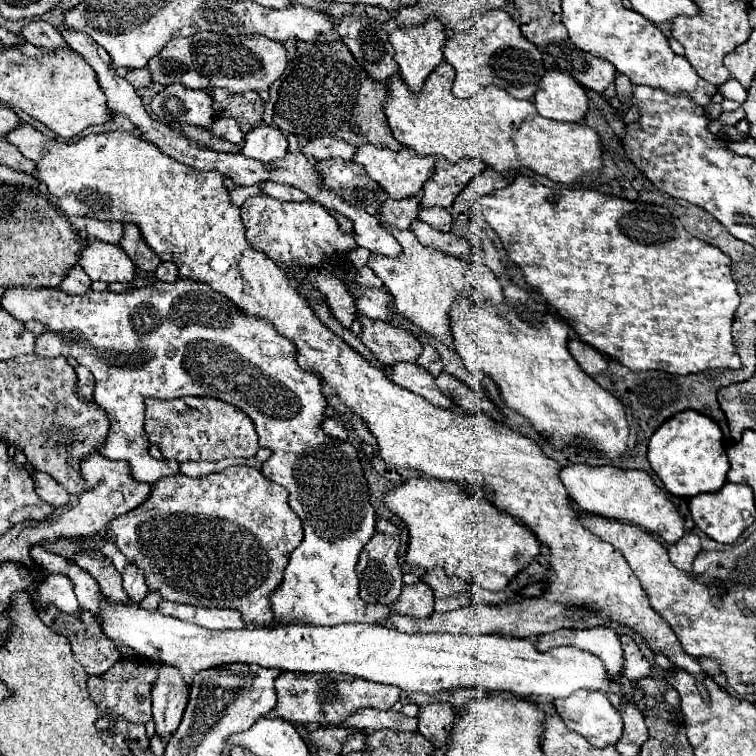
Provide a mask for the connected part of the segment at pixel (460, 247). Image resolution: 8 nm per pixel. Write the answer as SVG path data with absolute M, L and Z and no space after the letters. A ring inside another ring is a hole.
M419 218L411 224L411 230L415 232L417 240L423 240L425 246L429 246L429 248L435 248L439 252L447 252L447 254L457 256L457 258L471 254L471 246L465 240L461 240L461 238L457 238L453 234L445 234L445 232L433 230L431 226L427 226Z

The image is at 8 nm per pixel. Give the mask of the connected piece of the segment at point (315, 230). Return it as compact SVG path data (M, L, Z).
M265 194L249 196L241 206L241 220L245 226L247 242L269 256L283 268L287 278L295 278L299 270L321 266L323 262L345 260L357 248L355 234L343 234L337 220L317 202L279 202Z

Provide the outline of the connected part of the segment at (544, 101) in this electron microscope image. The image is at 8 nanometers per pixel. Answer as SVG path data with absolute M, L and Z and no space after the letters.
M557 68L541 78L533 102L543 118L559 122L583 122L589 110L589 98L583 86Z

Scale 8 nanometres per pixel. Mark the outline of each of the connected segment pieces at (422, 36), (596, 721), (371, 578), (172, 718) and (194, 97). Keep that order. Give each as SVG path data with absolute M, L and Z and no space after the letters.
M431 18L425 24L421 24L421 28L397 28L391 32L389 42L395 48L395 62L401 68L403 82L413 94L419 94L425 78L443 62L443 46L445 46L443 26L435 18Z
M579 690L567 698L553 700L553 704L565 726L571 732L579 732L589 744L605 748L619 740L623 722L605 694Z
M379 520L377 530L371 536L371 540L365 544L359 564L357 564L357 576L359 576L359 596L367 604L395 604L401 594L401 566L397 562L397 550L399 550L399 532L397 528L387 522Z
M153 661L159 664L159 673L157 682L153 684L153 722L155 722L155 730L161 738L165 736L171 736L173 732L177 732L179 724L181 724L181 716L183 716L183 710L187 706L187 688L189 684L183 680L183 676L179 674L179 671L167 664L161 664L160 662Z
M181 84L157 92L151 100L151 112L165 124L181 122L201 128L211 128L213 124L211 94L207 90L189 90Z

